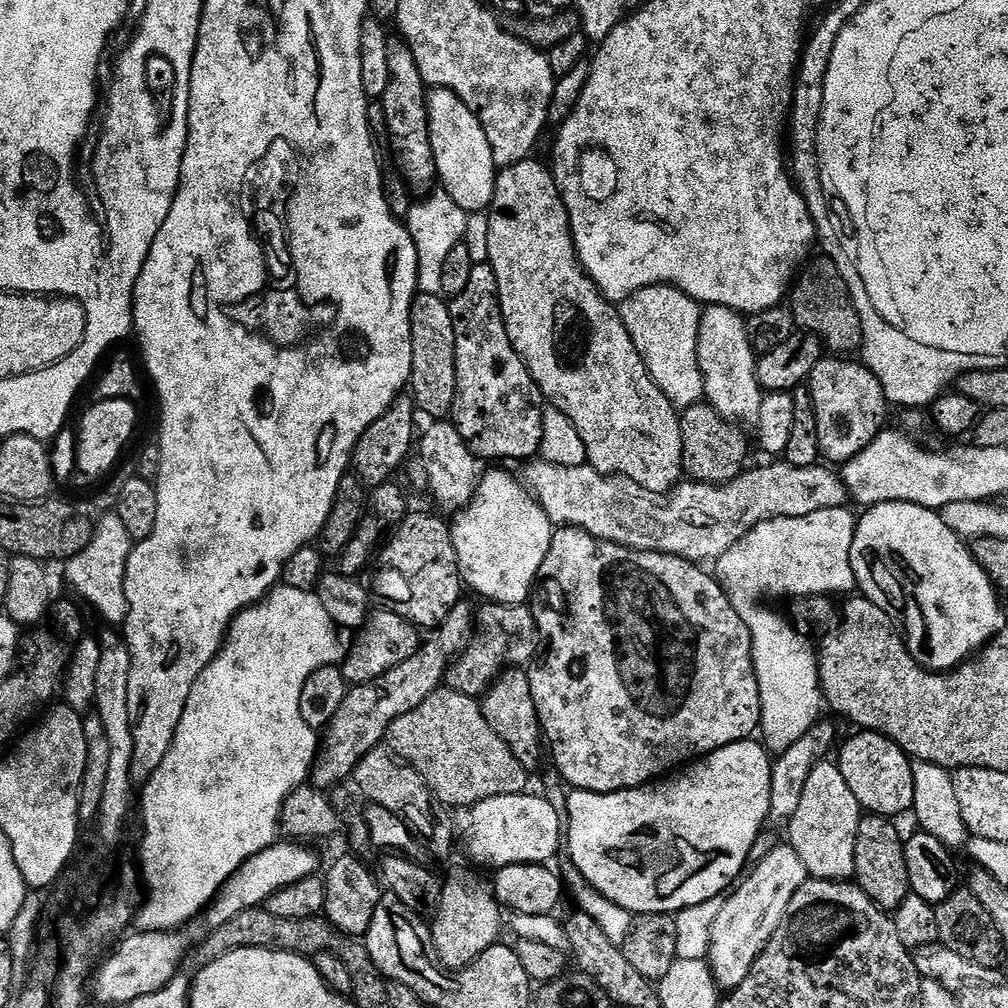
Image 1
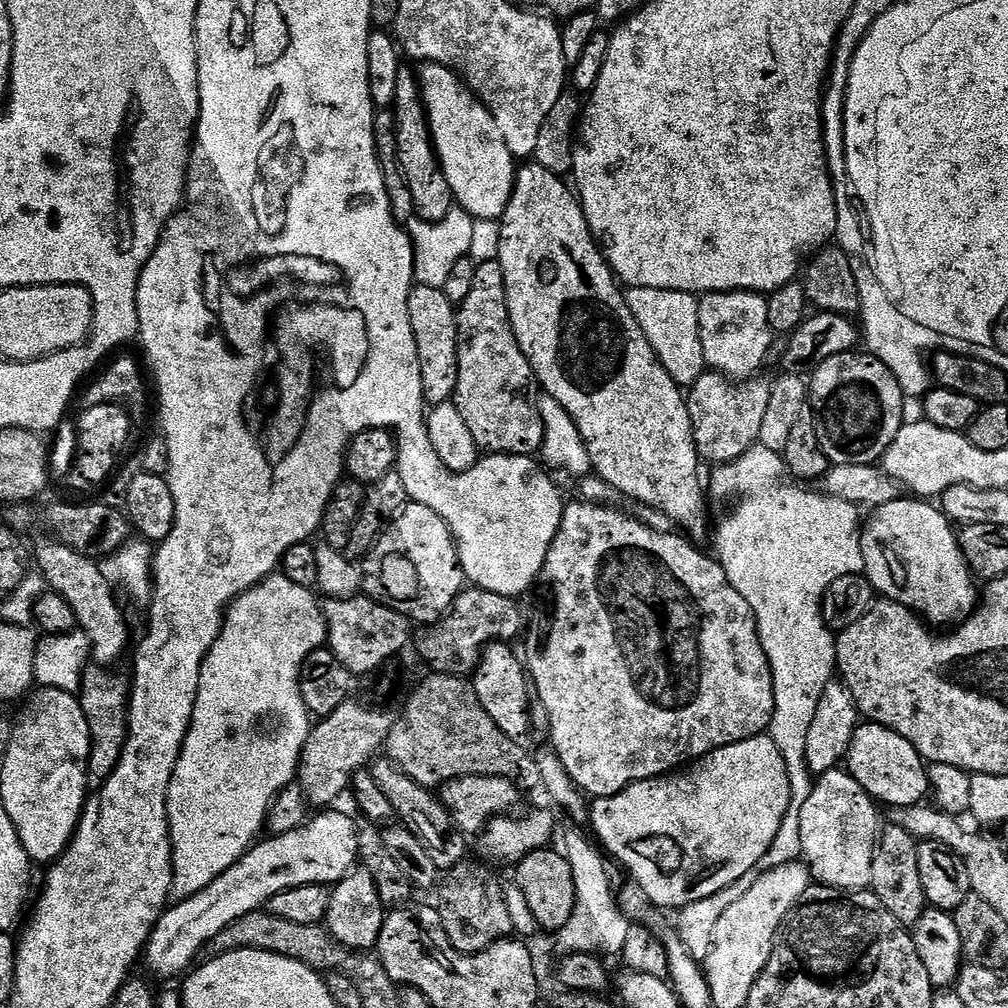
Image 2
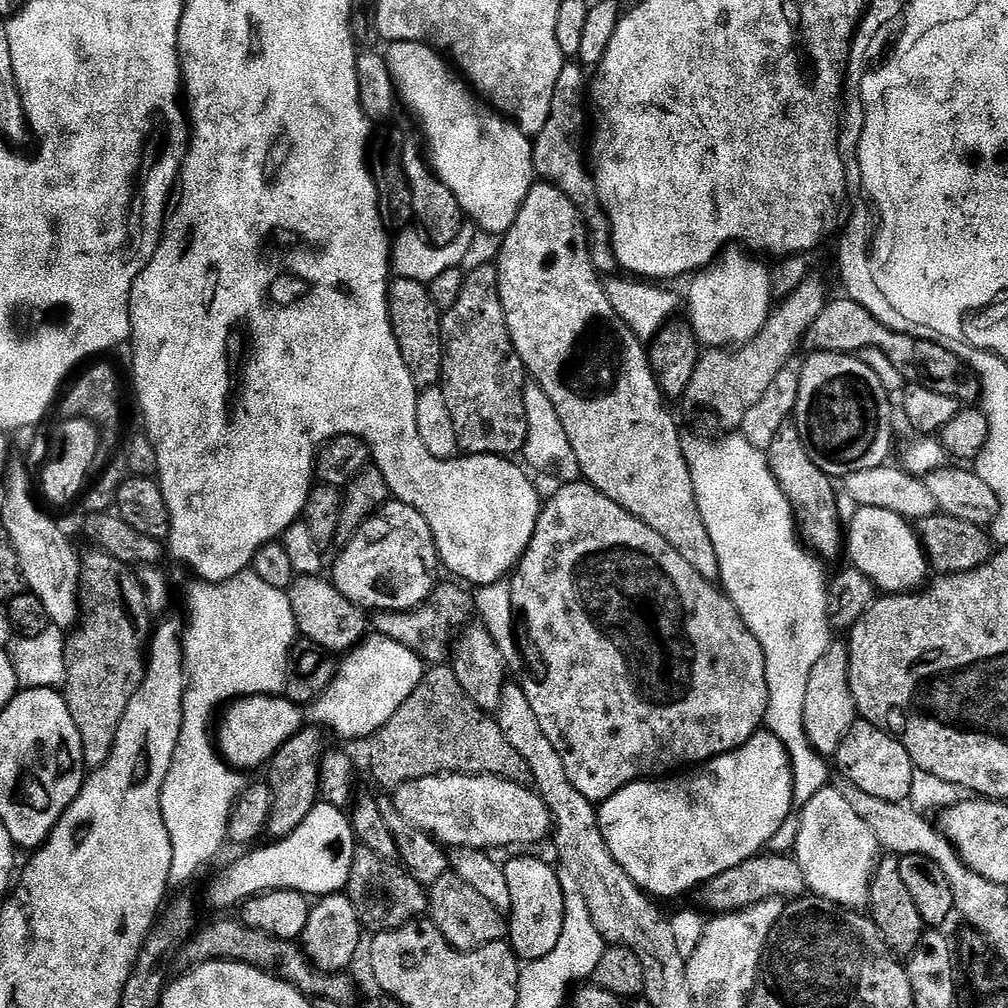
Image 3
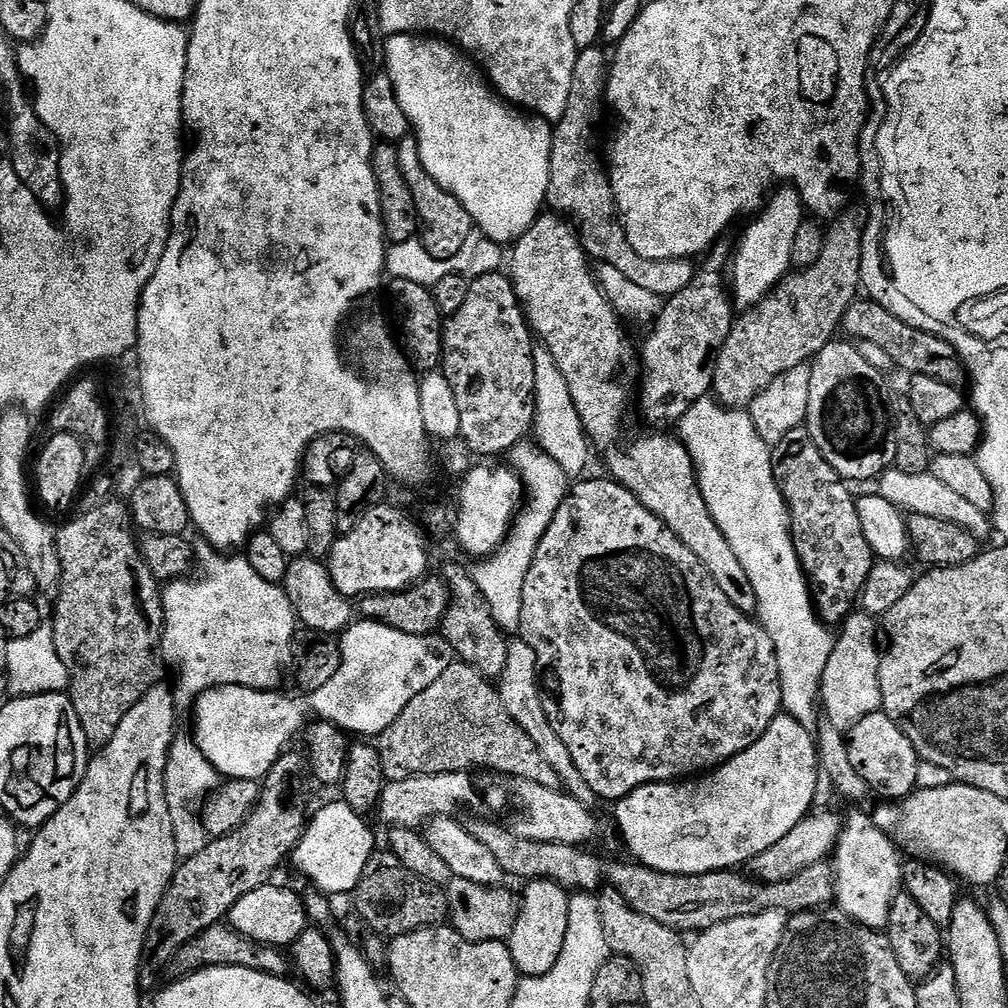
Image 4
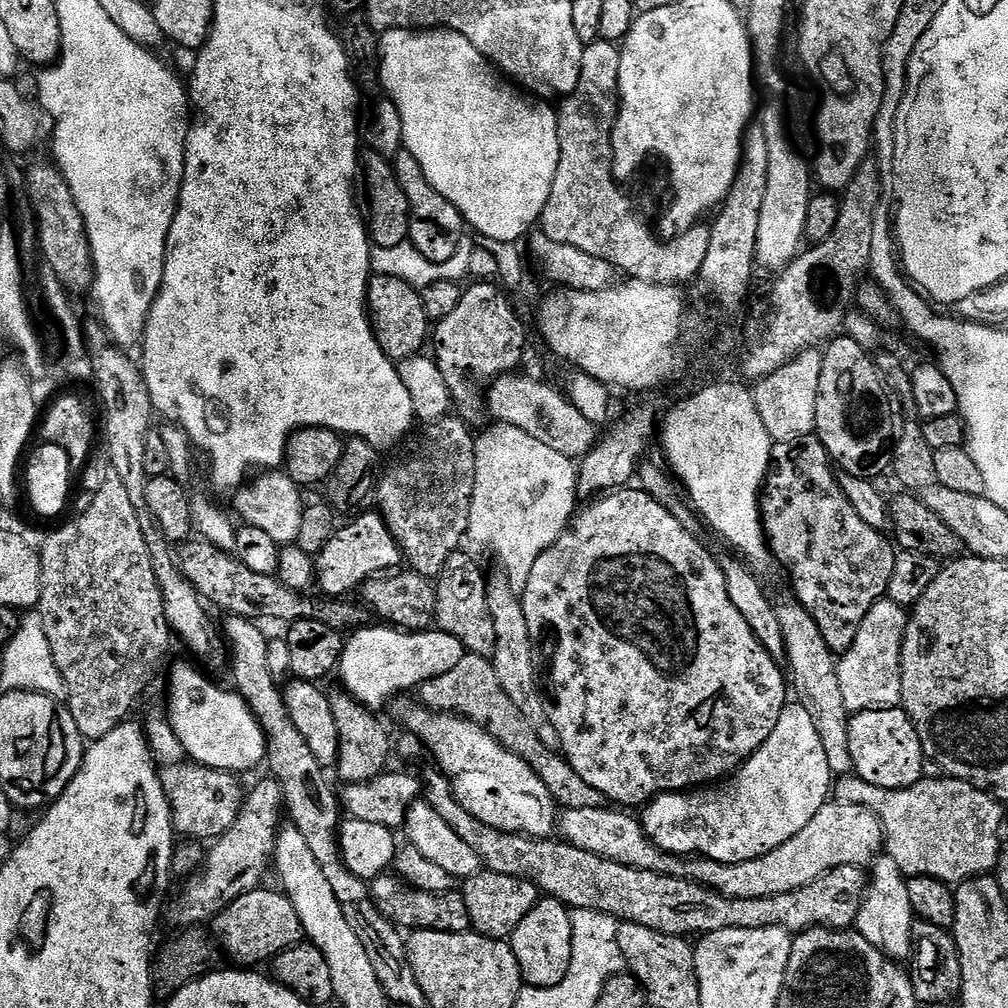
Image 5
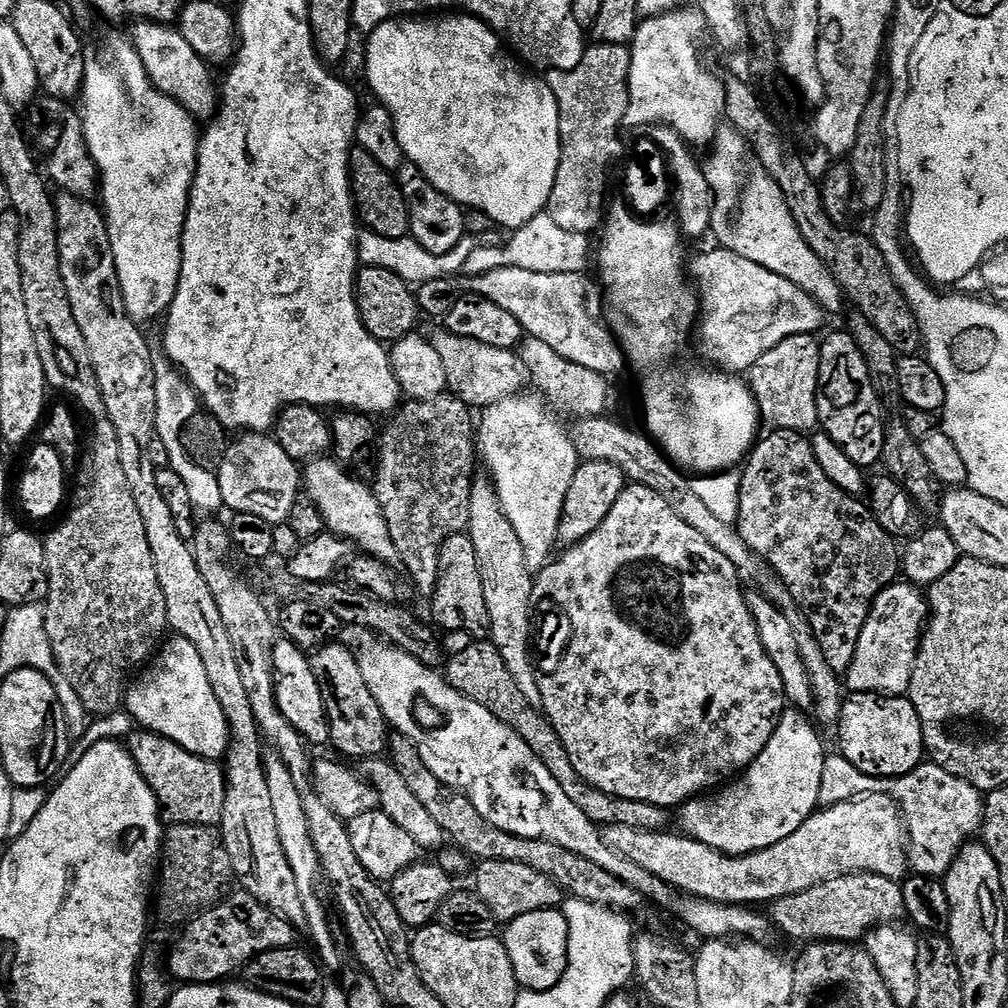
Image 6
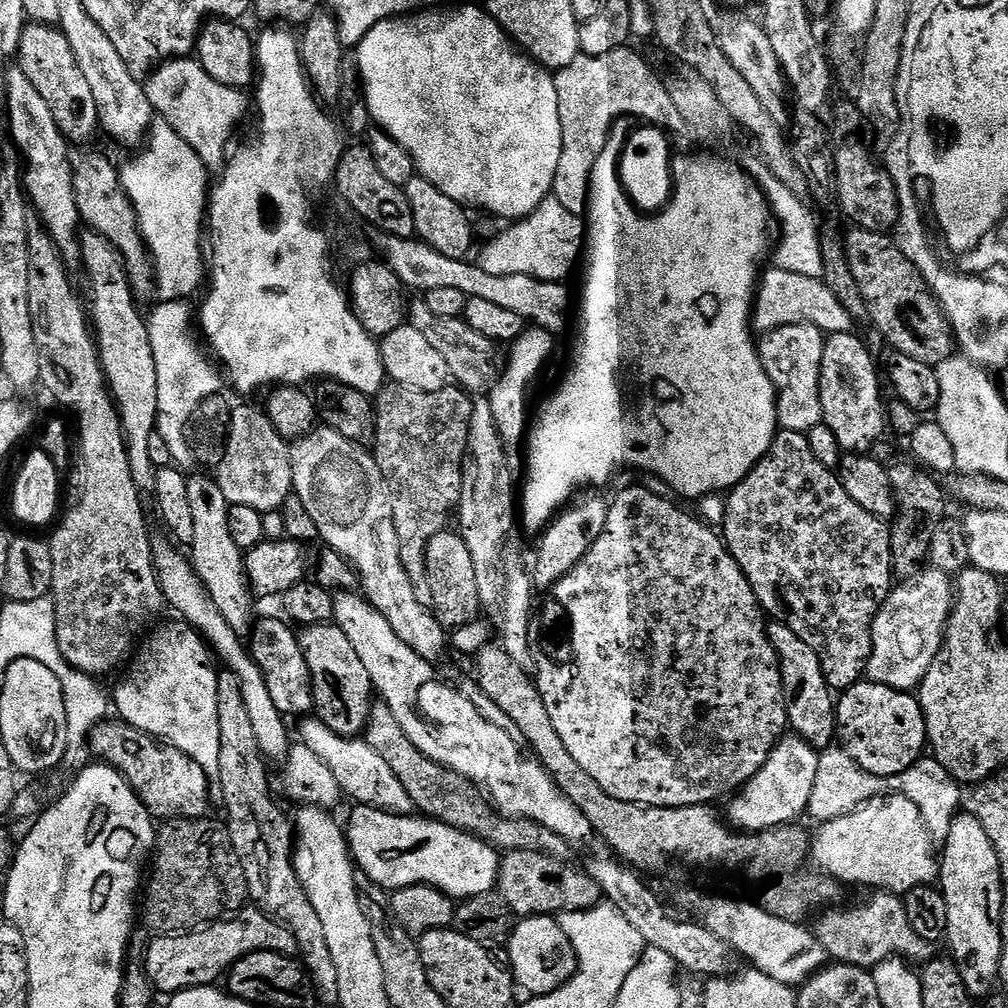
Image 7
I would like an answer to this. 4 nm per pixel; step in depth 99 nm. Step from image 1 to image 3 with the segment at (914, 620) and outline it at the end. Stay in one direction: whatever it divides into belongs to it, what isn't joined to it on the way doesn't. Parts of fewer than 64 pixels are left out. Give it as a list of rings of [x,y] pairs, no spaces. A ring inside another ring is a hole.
[[[857,507],[855,511],[852,525],[846,528],[846,552],[856,563],[853,564],[855,571],[872,580],[884,594],[919,589],[929,579],[930,561],[917,529],[903,516],[888,509]]]

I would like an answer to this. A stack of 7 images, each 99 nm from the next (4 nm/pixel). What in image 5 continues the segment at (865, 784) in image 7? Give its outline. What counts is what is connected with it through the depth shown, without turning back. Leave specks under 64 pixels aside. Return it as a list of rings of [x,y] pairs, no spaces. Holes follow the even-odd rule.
[[[855,774],[841,776],[834,784],[834,800],[837,804],[868,808],[880,817],[890,837],[887,855],[898,862],[905,877],[929,876],[956,886],[991,873],[997,867],[1002,848],[999,840],[1000,827],[1004,824],[1001,801],[965,780],[928,779],[921,779],[909,788],[886,790]]]

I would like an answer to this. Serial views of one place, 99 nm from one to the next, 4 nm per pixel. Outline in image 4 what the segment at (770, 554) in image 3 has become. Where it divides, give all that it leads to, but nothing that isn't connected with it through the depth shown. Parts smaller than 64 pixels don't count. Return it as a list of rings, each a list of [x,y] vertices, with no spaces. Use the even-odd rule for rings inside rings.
[[[715,398],[699,400],[680,419],[678,439],[690,454],[696,467],[696,481],[700,483],[700,493],[718,526],[724,540],[734,550],[742,570],[748,575],[748,587],[756,595],[756,612],[760,615],[759,627],[766,630],[776,651],[776,664],[792,664],[794,672],[794,694],[808,694],[808,680],[802,680],[802,664],[826,666],[834,636],[829,625],[820,619],[815,607],[810,584],[804,581],[805,569],[797,545],[792,542],[790,508],[784,503],[784,495],[772,473],[774,452],[767,440],[759,436],[755,423],[747,411],[730,408]]]

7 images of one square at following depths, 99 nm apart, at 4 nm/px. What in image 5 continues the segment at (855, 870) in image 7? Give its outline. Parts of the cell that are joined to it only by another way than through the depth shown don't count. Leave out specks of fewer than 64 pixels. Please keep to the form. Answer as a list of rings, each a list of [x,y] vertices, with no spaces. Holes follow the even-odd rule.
[[[829,802],[822,810],[818,810],[818,814],[814,814],[814,818],[810,818],[810,822],[806,822],[806,826],[802,826],[802,830],[798,830],[798,834],[794,834],[794,838],[790,838],[790,842],[782,842],[782,846],[770,850],[770,854],[762,854],[737,864],[723,864],[663,852],[645,836],[641,821],[634,820],[624,812],[627,811],[612,806],[570,808],[559,817],[558,828],[561,833],[564,831],[562,836],[567,843],[590,854],[598,854],[622,866],[693,880],[695,884],[703,884],[705,888],[712,888],[718,894],[730,898],[770,898],[778,894],[790,894],[836,868],[871,865],[881,855],[886,844],[884,825],[870,809]]]

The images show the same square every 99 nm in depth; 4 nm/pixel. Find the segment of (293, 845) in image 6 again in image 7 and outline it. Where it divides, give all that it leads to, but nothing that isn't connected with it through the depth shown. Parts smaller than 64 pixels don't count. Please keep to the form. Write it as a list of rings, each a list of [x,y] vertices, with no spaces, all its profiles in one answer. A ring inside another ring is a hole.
[[[160,538],[153,539],[152,551],[156,554],[156,573],[160,576],[160,589],[164,591],[167,607],[173,608],[180,615],[177,617],[181,621],[191,624],[218,657],[219,663],[221,665],[224,663],[223,667],[238,678],[239,685],[242,686],[242,698],[245,699],[246,710],[249,711],[250,722],[253,723],[254,734],[257,735],[260,752],[271,763],[285,765],[292,745],[292,738],[285,724],[287,721],[272,702],[265,676],[252,659],[242,636],[236,633],[230,623],[226,622],[219,613],[218,606],[211,600],[210,594],[204,588],[204,584],[185,553],[183,556],[178,549],[171,548]]]

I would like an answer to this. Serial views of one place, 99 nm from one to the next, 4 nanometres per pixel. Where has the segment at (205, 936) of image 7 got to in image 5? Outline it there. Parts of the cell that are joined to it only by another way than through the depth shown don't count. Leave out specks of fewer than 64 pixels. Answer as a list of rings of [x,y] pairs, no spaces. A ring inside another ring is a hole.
[[[267,886],[255,888],[253,892],[242,894],[226,910],[222,910],[216,915],[216,919],[211,921],[210,931],[219,947],[233,960],[236,966],[260,966],[265,962],[271,961],[280,952],[285,952],[287,948],[293,948],[296,944],[305,939],[302,922],[298,918],[298,912],[294,908],[294,903],[283,891],[276,890],[271,892]]]

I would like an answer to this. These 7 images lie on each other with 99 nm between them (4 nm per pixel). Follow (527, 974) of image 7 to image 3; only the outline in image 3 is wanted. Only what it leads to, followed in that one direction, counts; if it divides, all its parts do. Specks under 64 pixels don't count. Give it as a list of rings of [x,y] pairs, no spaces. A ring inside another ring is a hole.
[[[516,856],[509,864],[505,863],[503,869],[512,903],[507,935],[512,950],[524,962],[546,958],[546,954],[558,946],[564,925],[564,891],[557,869],[536,856]]]

